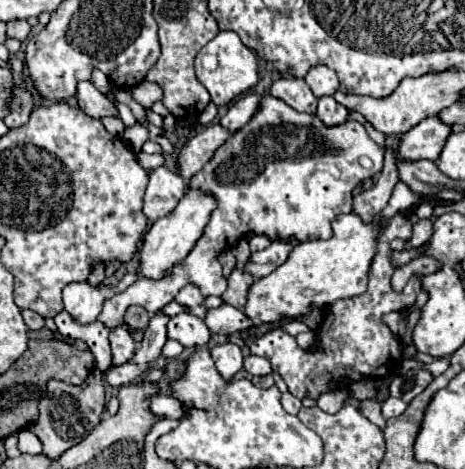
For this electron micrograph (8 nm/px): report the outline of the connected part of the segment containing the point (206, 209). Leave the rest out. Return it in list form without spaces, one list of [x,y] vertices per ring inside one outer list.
[[[188,187],[184,197],[178,201],[176,209],[170,215],[154,221],[152,227],[146,231],[140,251],[140,273],[150,279],[160,279],[174,263],[182,261],[190,253],[194,243],[202,237],[204,227],[210,221],[210,213],[216,209],[216,205],[218,203],[210,193]]]

